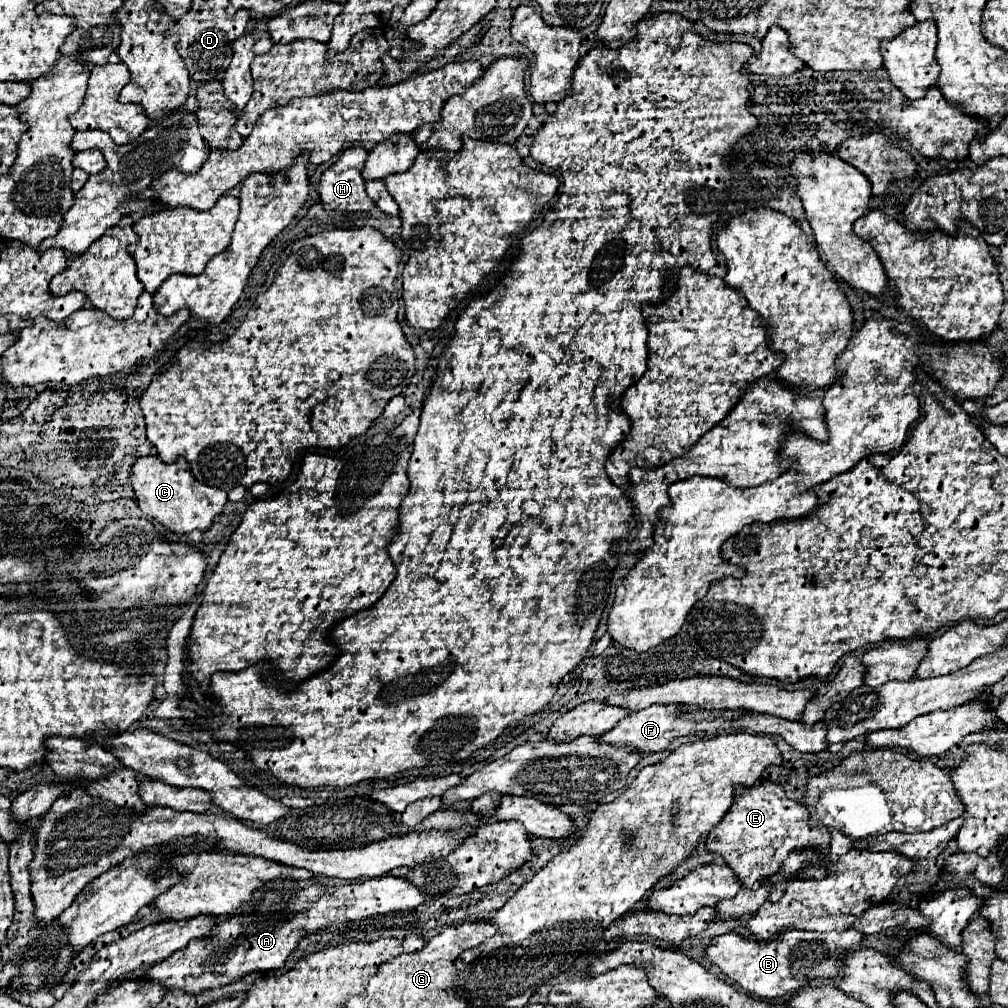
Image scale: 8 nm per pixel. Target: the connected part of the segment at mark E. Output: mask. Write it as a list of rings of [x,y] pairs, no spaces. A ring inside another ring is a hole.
[[[759,782],[753,788],[737,788],[735,800],[723,820],[707,834],[707,848],[723,856],[725,864],[735,870],[739,882],[747,888],[767,884],[783,866],[783,860],[795,850],[819,850],[827,854],[829,830],[809,826],[809,810],[789,798],[783,798],[783,786]]]

